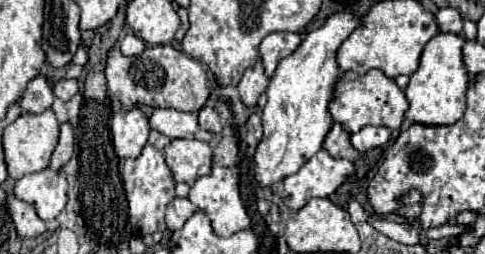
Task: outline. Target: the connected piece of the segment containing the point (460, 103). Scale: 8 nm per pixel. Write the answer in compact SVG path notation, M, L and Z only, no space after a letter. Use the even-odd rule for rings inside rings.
M437 33L423 49L419 69L411 75L411 81L405 89L409 111L405 113L409 123L423 123L423 125L451 125L463 117L467 105L467 85L469 73L463 61L463 45L465 39L455 33Z

